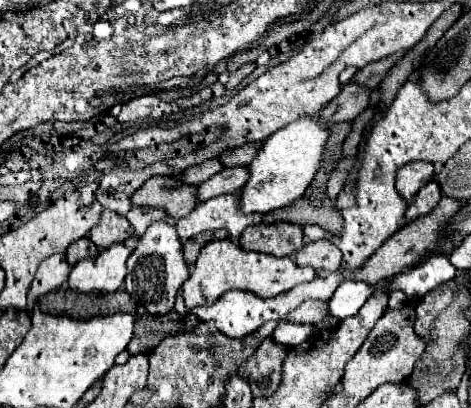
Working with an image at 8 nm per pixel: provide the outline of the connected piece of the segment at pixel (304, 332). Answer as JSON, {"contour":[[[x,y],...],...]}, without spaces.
{"contour":[[[278,321],[276,331],[272,333],[272,339],[276,343],[284,343],[286,347],[296,347],[312,337],[312,327],[310,325],[296,325],[288,321]]]}

